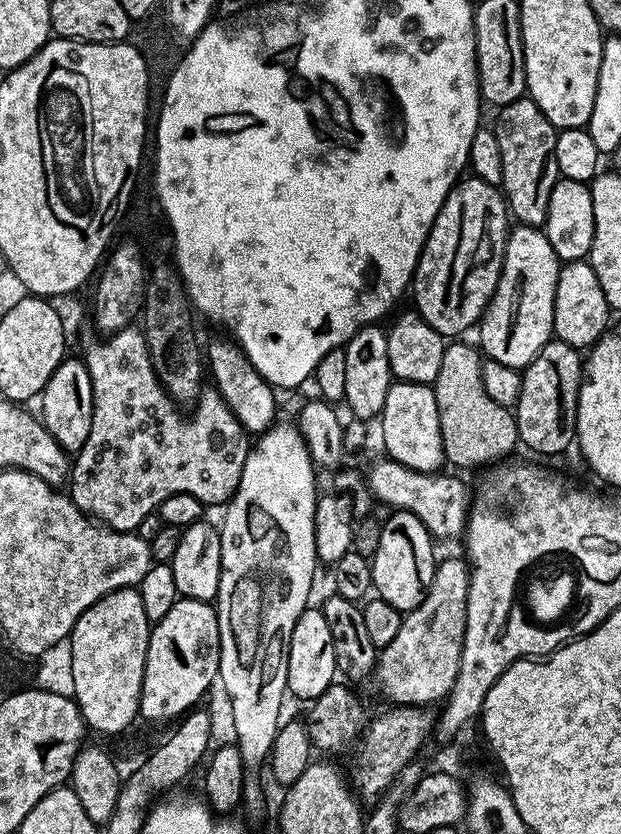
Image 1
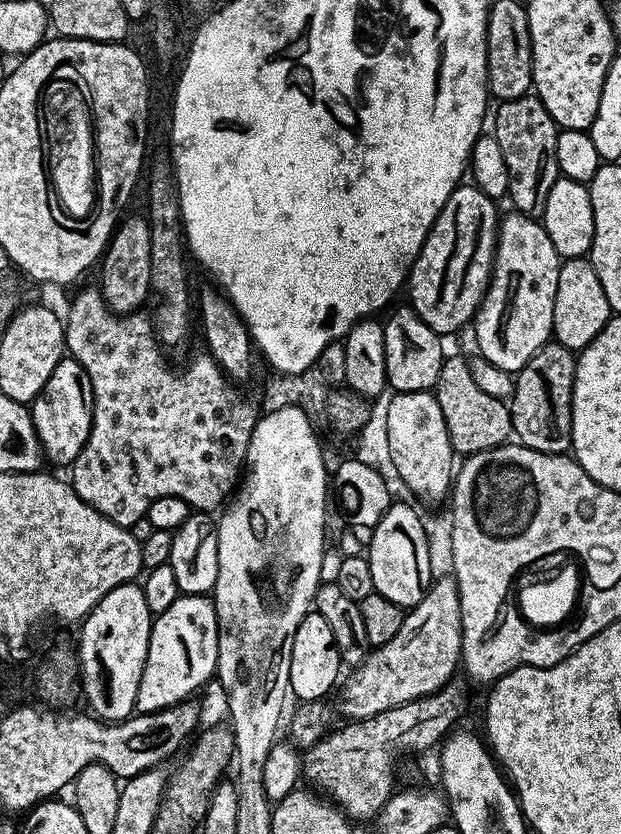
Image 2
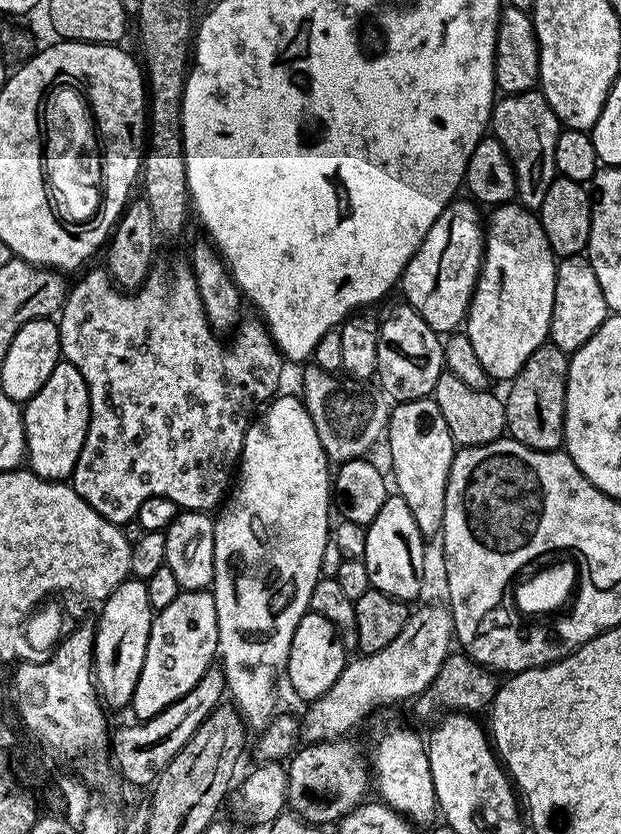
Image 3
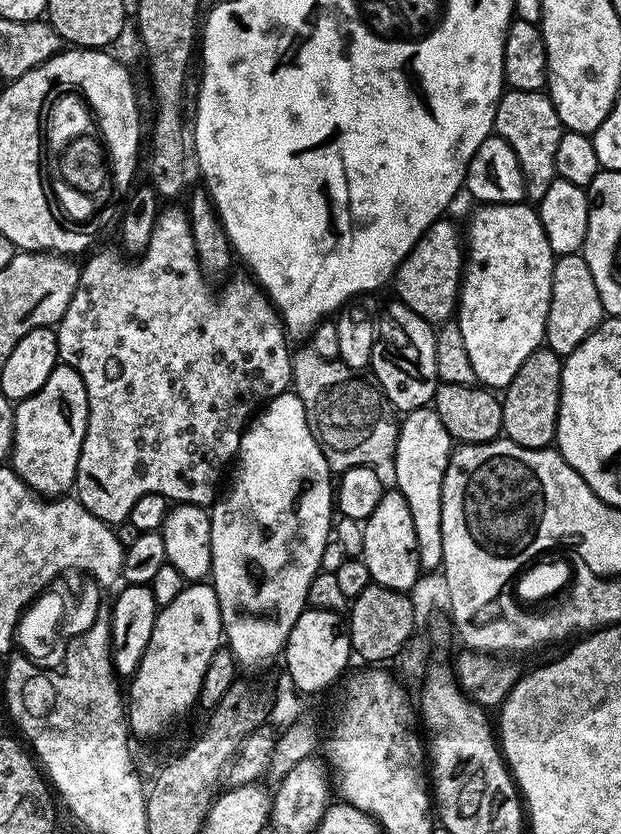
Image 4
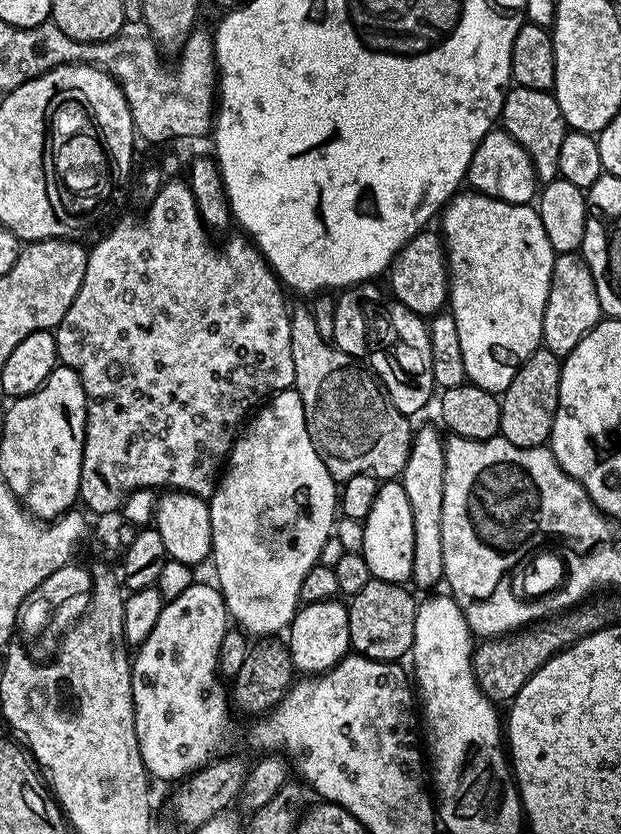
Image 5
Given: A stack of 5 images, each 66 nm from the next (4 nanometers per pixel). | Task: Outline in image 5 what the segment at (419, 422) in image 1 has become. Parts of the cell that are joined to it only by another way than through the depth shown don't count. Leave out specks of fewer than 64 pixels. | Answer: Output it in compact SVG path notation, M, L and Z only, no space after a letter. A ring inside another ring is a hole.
M432 428L415 429L412 448L402 473L402 483L406 498L410 498L410 514L414 514L414 566L411 583L420 588L432 588L444 580L442 562L442 490L444 489L444 440Z

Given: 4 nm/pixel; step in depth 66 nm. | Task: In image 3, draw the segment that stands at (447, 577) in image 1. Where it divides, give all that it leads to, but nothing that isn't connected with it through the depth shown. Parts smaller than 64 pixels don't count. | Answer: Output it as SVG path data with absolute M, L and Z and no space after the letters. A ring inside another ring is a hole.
M439 604L418 608L417 612L415 609L409 615L406 626L402 626L402 634L398 634L398 638L394 638L390 646L382 646L382 650L361 655L359 657L361 660L349 659L345 663L342 674L338 674L334 686L330 686L326 694L322 694L305 707L308 709L305 710L304 716L302 715L302 736L307 743L317 744L323 740L338 740L347 737L351 733L348 731L358 727L360 722L366 719L379 704L396 704L399 700L410 699L411 696L412 699L418 698L431 686L434 678L438 678L442 670L442 662L448 657L454 644L452 613L447 607Z

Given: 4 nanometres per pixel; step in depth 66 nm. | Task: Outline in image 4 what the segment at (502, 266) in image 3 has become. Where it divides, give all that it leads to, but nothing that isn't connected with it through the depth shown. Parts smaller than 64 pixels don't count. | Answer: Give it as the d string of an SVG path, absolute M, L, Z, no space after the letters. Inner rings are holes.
M524 202L480 204L468 220L468 232L466 228L466 259L460 281L458 323L477 381L489 390L507 388L514 374L518 374L518 366L522 366L522 362L526 362L526 358L530 358L530 354L545 343L554 257L542 230L539 211L527 206L532 207Z

